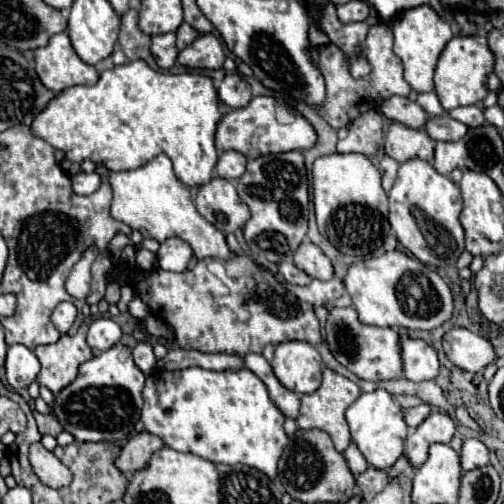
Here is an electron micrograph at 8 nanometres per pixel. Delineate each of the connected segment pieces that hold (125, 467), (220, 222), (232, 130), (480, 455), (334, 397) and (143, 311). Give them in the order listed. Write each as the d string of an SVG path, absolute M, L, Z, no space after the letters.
M140 432L126 442L126 446L122 448L122 452L114 464L122 474L132 476L136 470L144 468L150 454L158 452L162 446L164 446L164 442L158 436L154 436L150 432Z
M220 176L200 186L194 202L198 212L224 234L242 228L244 222L250 218L250 210L238 198L234 184Z
M270 96L252 98L252 102L246 108L226 112L216 126L218 152L236 150L246 158L258 158L264 154L278 154L290 150L304 150L314 146L314 142L316 142L316 132L304 118L298 118L290 124L280 124L276 120L276 102Z
M466 438L462 444L462 452L460 452L460 464L464 470L474 470L474 468L486 466L488 448L476 438Z
M326 368L324 374L322 374L322 384L320 384L320 388L318 388L314 394L308 394L308 396L302 396L302 398L300 398L302 404L300 404L300 414L298 414L298 418L296 418L298 428L302 428L302 430L310 430L310 428L324 430L324 432L332 438L334 448L336 448L338 452L344 452L344 450L348 448L348 444L350 444L350 430L348 430L348 424L346 424L344 412L346 412L346 408L348 408L358 396L360 396L360 388L358 388L352 380L348 380L348 378L340 376L338 372Z
M134 298L130 304L128 304L128 310L132 316L136 316L138 320L144 320L150 316L150 308L140 300L140 298Z

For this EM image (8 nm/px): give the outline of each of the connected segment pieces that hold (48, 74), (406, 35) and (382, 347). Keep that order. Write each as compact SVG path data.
M66 32L54 34L46 46L36 48L34 62L38 78L52 92L78 84L94 84L98 80L96 68L78 58Z
M422 4L422 6L410 8L402 16L398 16L392 22L392 32L394 32L394 54L404 64L406 82L416 92L432 92L434 90L432 76L434 76L438 56L444 50L444 46L454 38L450 24L444 18L440 18L430 6Z
M330 308L328 310L326 342L328 342L334 358L342 366L346 366L350 372L354 372L358 378L364 378L364 380L390 380L390 378L396 378L402 372L398 334L392 328L378 328L378 326L366 326L366 324L362 324L358 320L358 314L356 314L354 308Z

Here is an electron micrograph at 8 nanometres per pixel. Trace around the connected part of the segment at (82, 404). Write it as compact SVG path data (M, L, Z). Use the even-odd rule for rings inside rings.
M116 344L110 350L100 352L92 360L80 364L76 380L54 396L54 404L46 404L42 398L36 398L36 410L40 414L52 414L58 418L62 428L78 442L120 442L134 434L134 426L140 420L142 388L144 374L134 364L130 348Z

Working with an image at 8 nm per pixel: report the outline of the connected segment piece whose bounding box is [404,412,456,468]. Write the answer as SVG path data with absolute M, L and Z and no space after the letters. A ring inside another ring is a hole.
M432 412L416 430L412 430L406 438L404 456L412 466L422 466L428 458L428 446L434 442L448 444L456 432L454 420L446 412Z

